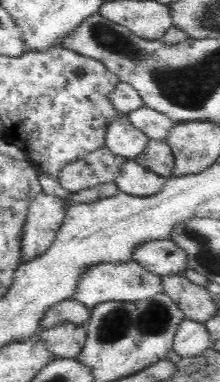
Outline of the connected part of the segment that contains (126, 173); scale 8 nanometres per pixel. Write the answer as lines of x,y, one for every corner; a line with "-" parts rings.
127,159
118,169
114,183
123,193
153,196
161,192
166,184
163,176
148,170
146,166
135,159

